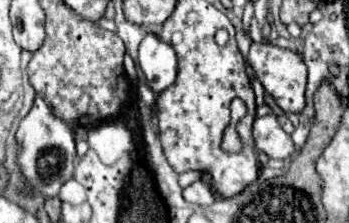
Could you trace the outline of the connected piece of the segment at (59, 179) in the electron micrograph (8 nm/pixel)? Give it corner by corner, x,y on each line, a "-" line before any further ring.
43,95
35,97
31,111
19,123
17,143
19,143
19,165
33,191
41,193
43,197
55,197
59,193
59,187
73,175
75,139
69,123
53,113
53,107
45,101

